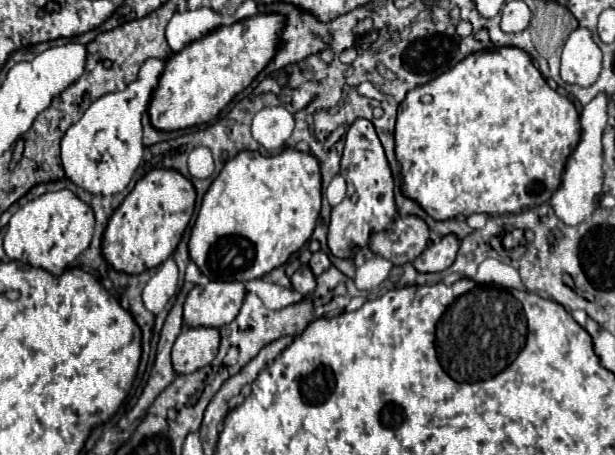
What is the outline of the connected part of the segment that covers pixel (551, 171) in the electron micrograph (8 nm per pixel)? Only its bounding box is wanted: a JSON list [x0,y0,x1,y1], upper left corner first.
[394,47,580,221]

